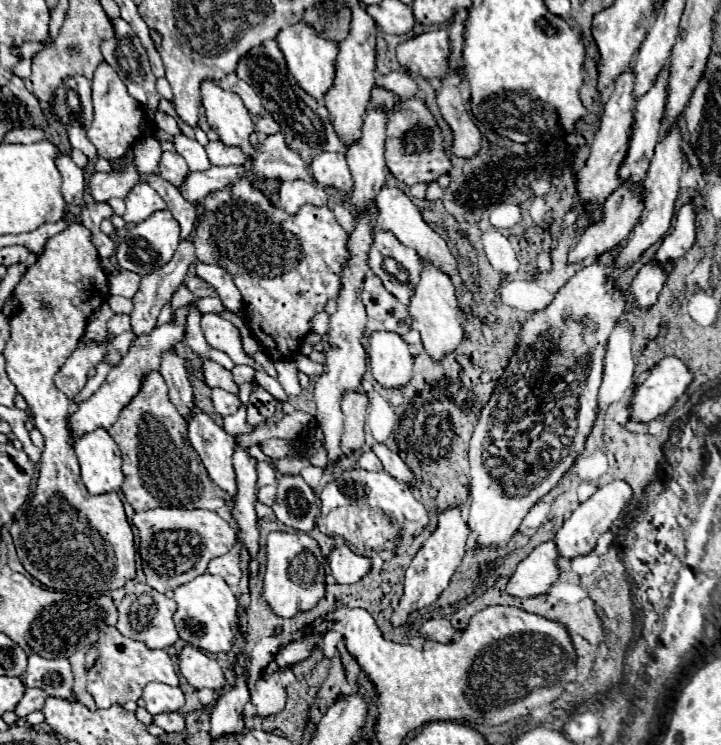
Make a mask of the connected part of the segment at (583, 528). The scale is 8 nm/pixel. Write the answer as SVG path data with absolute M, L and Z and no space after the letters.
M614 480L602 488L596 490L594 496L590 496L586 502L582 502L574 512L572 516L564 522L564 526L558 530L556 534L556 546L560 550L560 556L566 556L566 558L576 558L580 554L588 554L594 550L596 546L596 540L610 530L612 522L620 516L620 512L630 504L632 500L632 488L622 482L622 480Z

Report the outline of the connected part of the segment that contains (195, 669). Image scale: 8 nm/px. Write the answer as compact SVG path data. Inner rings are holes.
M186 646L180 652L178 664L180 664L180 672L188 680L188 684L192 684L198 690L202 690L202 688L220 690L226 684L222 666L214 658L208 658L204 652L200 652L194 646Z

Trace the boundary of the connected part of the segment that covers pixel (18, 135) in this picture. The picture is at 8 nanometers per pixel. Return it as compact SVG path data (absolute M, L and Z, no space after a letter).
M14 128L4 136L4 142L10 144L32 144L44 140L44 132L40 128Z

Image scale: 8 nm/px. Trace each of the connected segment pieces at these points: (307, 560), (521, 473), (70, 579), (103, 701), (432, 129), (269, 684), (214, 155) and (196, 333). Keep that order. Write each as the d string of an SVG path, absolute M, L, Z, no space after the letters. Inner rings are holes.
M270 532L268 534L262 598L268 602L268 606L276 616L294 618L296 614L312 610L318 604L326 588L320 562L326 562L320 546L306 532Z
M618 248L614 250L608 250L604 254L600 254L592 264L584 266L582 270L578 270L556 294L556 298L542 310L536 310L522 326L522 332L520 332L520 338L518 338L518 348L516 348L516 356L510 360L510 364L506 366L502 378L498 380L498 386L490 398L490 402L484 406L482 410L482 416L478 420L478 426L474 428L474 434L472 434L472 440L470 440L470 516L468 516L468 528L470 532L474 532L476 536L476 544L480 548L506 548L506 544L510 542L510 538L514 536L514 532L518 530L520 522L524 520L524 516L528 514L528 510L546 494L550 492L556 484L558 484L558 478L562 474L566 474L566 470L574 464L576 456L582 452L584 448L584 440L588 438L588 434L592 432L592 426L596 422L596 400L598 400L598 388L600 388L600 382L602 382L602 356L606 352L606 342L608 342L608 336L616 324L616 320L622 316L624 308L626 308L626 294L624 290L620 290L620 286L616 284L616 268L614 268L614 256L616 256ZM514 410L524 410L522 418L514 418Z
M72 224L48 238L38 262L26 270L14 292L20 300L20 310L10 316L10 340L4 350L6 372L26 398L34 424L46 442L32 512L26 512L28 524L16 538L16 552L22 566L46 588L104 594L122 588L136 576L132 528L116 492L92 496L84 488L68 424L72 408L52 382L66 358L76 350L90 314L108 298L108 278L98 264L90 230L82 224Z
M114 626L106 628L98 638L100 656L88 672L88 686L86 690L92 694L96 708L110 708L112 704L126 704L128 700L138 700L142 690L148 682L164 682L170 686L178 686L178 674L174 670L172 660L164 650L150 650L142 642L130 640L122 636Z
M420 98L404 100L400 112L388 116L388 140L386 140L386 162L390 172L404 184L414 186L418 182L430 182L450 170L450 158L442 146L440 128Z
M278 672L270 674L266 680L258 678L250 688L250 698L252 698L252 704L258 708L258 716L262 718L282 712L286 704L286 690L280 684Z
M210 142L206 146L208 158L214 166L230 166L230 164L244 164L248 160L248 156L236 148L236 146L226 146L222 142Z
M194 308L188 316L188 328L186 328L186 340L188 340L188 346L202 358L208 358L208 360L214 360L214 362L220 362L226 370L232 370L234 368L234 362L220 350L214 350L208 346L208 342L204 340L204 334L200 330L200 310Z

